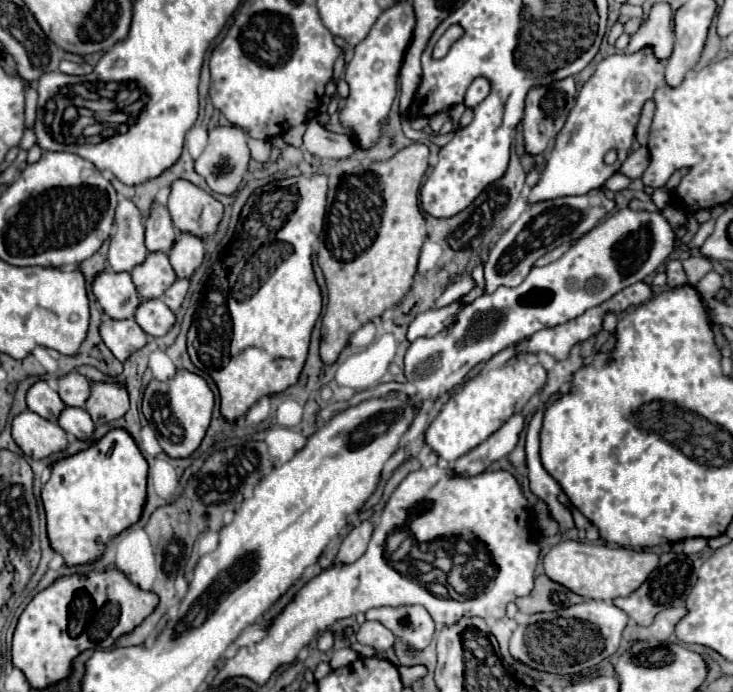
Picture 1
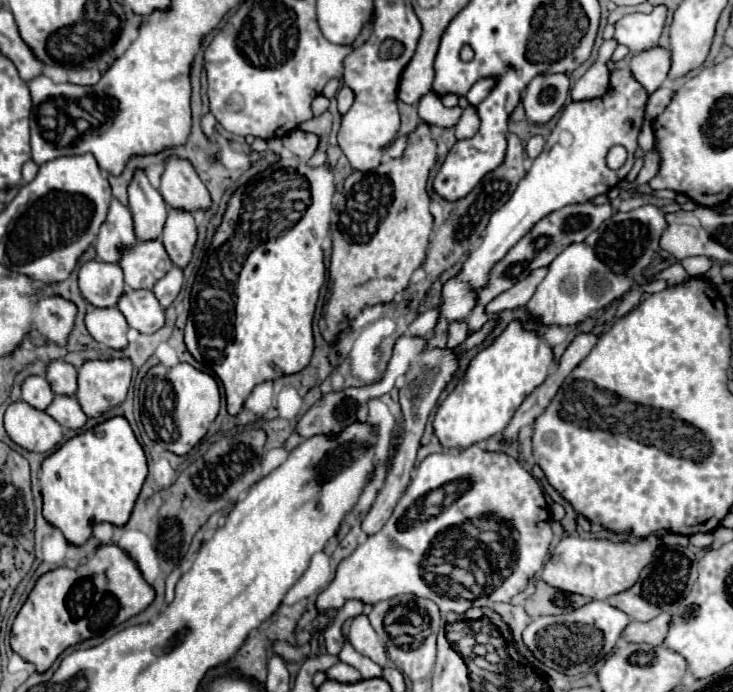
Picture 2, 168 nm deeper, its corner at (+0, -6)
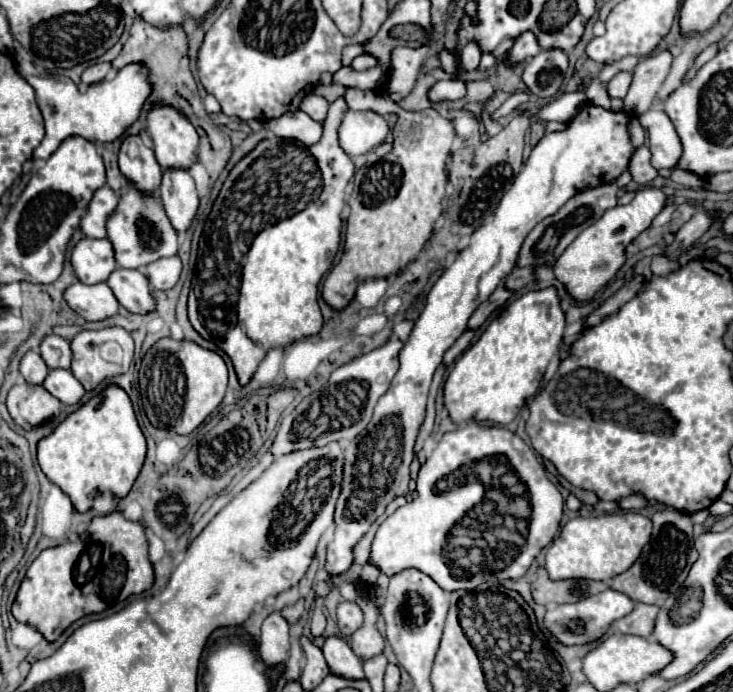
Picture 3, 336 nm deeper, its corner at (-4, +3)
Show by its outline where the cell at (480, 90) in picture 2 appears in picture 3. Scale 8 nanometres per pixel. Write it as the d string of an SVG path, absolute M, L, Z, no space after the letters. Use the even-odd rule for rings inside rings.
M523 32L515 44L513 44L513 50L511 50L511 56L509 56L509 62L521 62L521 60L527 60L535 54L541 52L541 46L537 44L537 36L533 32Z

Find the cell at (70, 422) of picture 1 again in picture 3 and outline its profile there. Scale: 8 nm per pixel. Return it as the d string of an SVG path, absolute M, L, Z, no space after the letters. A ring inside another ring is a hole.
M65 368L49 370L43 388L51 392L55 398L59 398L63 404L77 404L85 394L83 384L71 374L71 370Z

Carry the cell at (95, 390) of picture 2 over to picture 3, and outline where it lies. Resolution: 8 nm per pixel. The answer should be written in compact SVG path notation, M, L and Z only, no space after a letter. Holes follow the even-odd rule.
M109 326L103 330L81 330L71 340L71 350L73 350L71 372L85 386L85 390L93 390L105 378L127 372L133 362L133 338L121 326Z

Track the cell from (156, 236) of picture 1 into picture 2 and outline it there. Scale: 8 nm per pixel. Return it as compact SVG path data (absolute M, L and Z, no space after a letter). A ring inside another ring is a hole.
M137 171L133 181L129 183L129 207L133 211L137 239L159 239L167 221L167 205L161 193L149 185L147 175L143 171Z

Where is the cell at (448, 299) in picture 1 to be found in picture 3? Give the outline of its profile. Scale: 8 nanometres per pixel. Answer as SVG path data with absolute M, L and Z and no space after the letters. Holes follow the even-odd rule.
M401 320L401 322L397 322L397 324L393 326L393 334L395 334L401 342L405 342L405 340L409 338L409 334L411 334L411 326L413 326L413 322Z

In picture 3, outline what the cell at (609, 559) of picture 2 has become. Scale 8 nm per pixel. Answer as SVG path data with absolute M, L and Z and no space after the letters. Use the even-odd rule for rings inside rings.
M613 512L605 516L577 516L569 520L559 536L551 542L545 554L545 570L551 580L565 578L587 578L587 580L611 580L615 574L627 570L641 548L649 542L651 520L637 512Z

